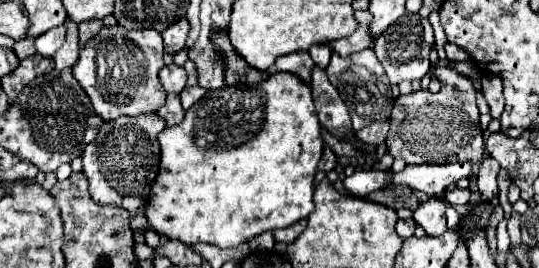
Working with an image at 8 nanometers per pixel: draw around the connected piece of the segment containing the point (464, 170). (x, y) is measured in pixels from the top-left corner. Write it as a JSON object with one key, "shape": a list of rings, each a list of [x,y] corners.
{"shape":[[[456,162],[456,164],[408,164],[402,172],[392,172],[386,170],[390,174],[390,182],[392,184],[402,184],[402,186],[410,186],[412,190],[420,190],[426,196],[442,196],[442,192],[448,188],[450,182],[458,182],[460,178],[470,178],[472,176],[472,168],[466,162]]]}

